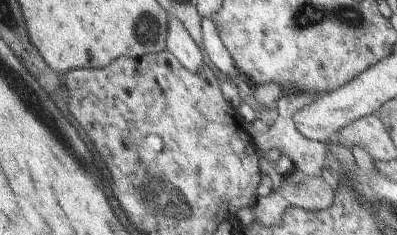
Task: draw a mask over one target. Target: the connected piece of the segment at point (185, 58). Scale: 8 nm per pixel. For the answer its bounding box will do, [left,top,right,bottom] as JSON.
[165,20,205,72]

